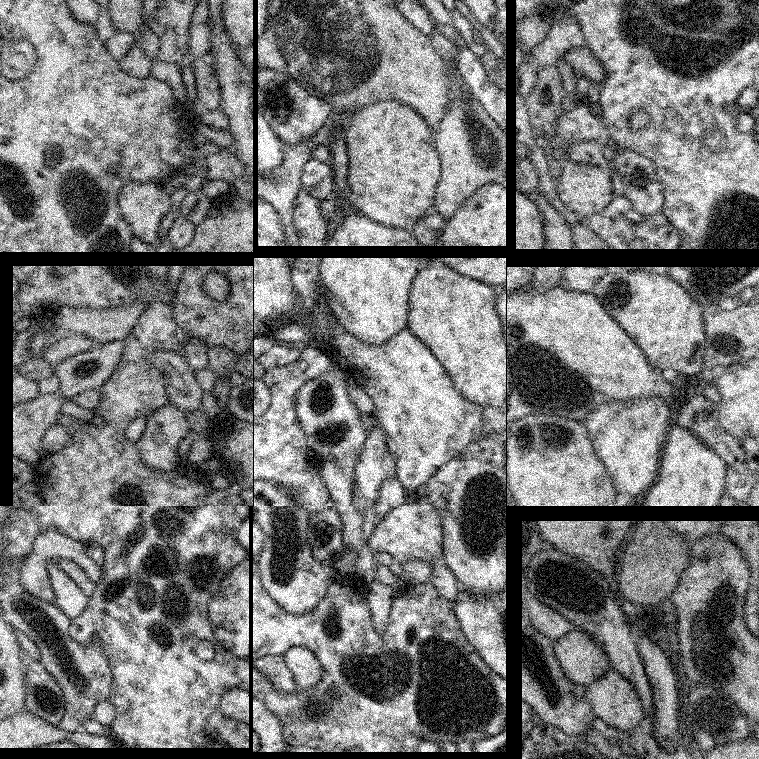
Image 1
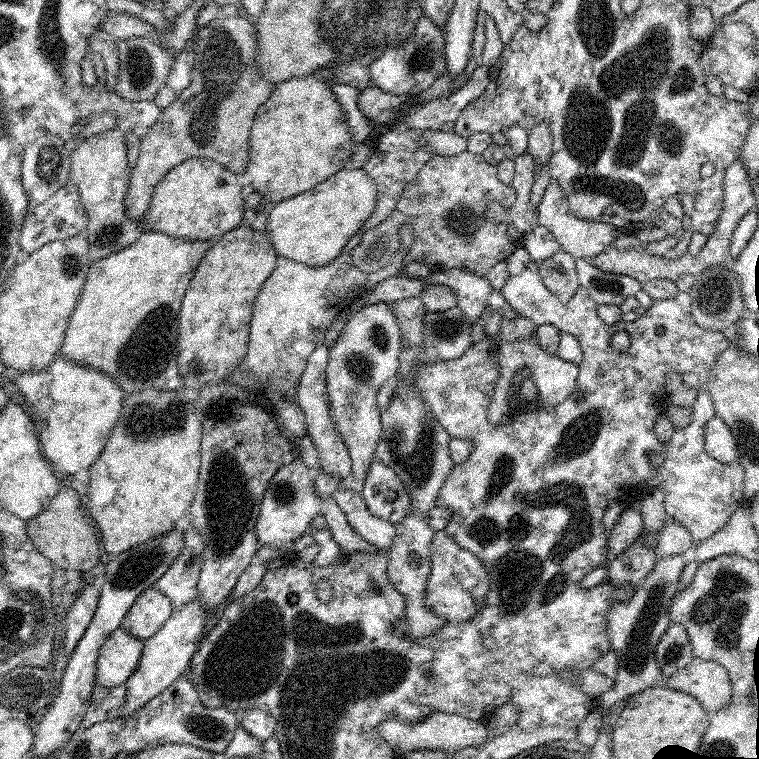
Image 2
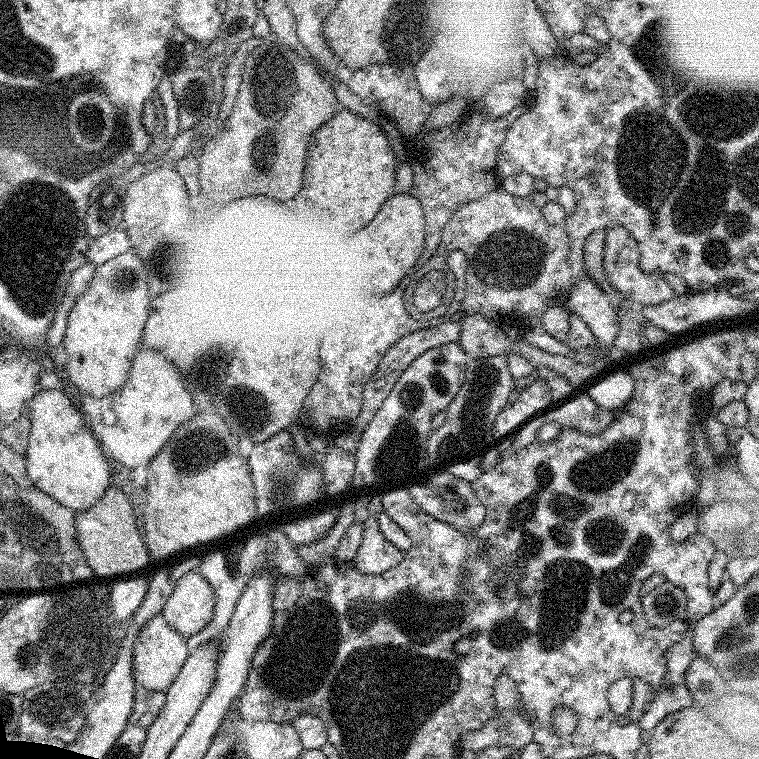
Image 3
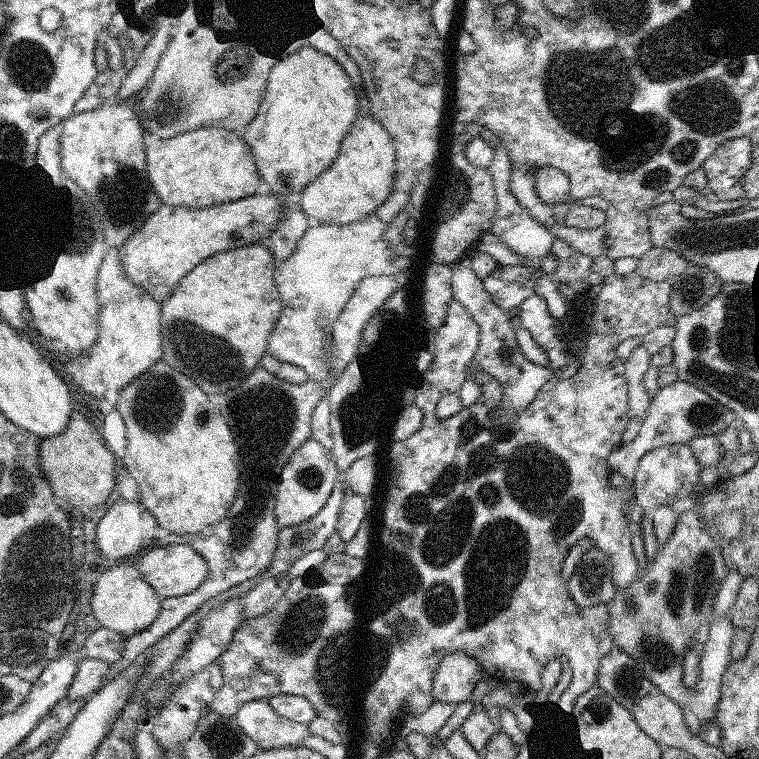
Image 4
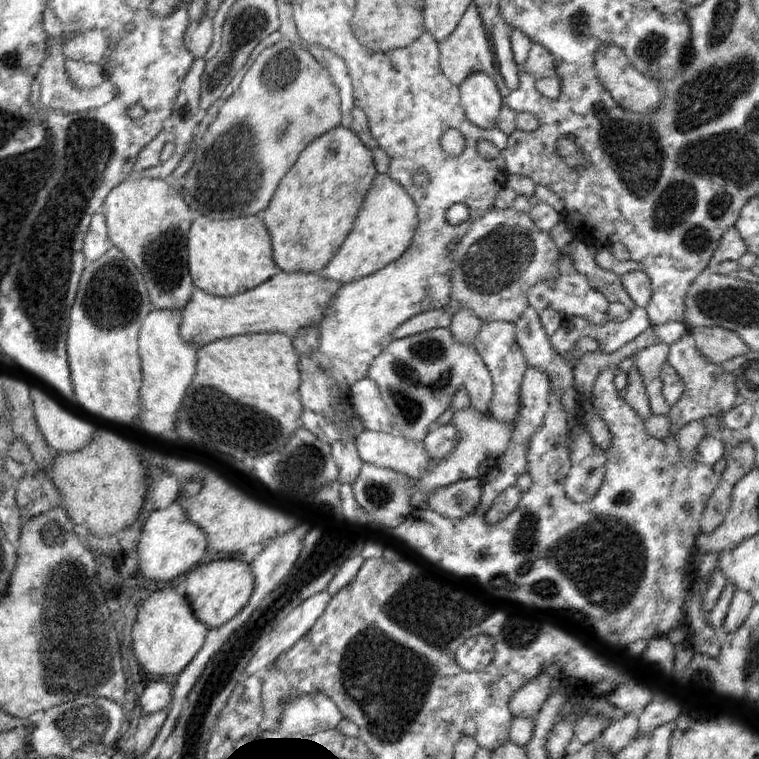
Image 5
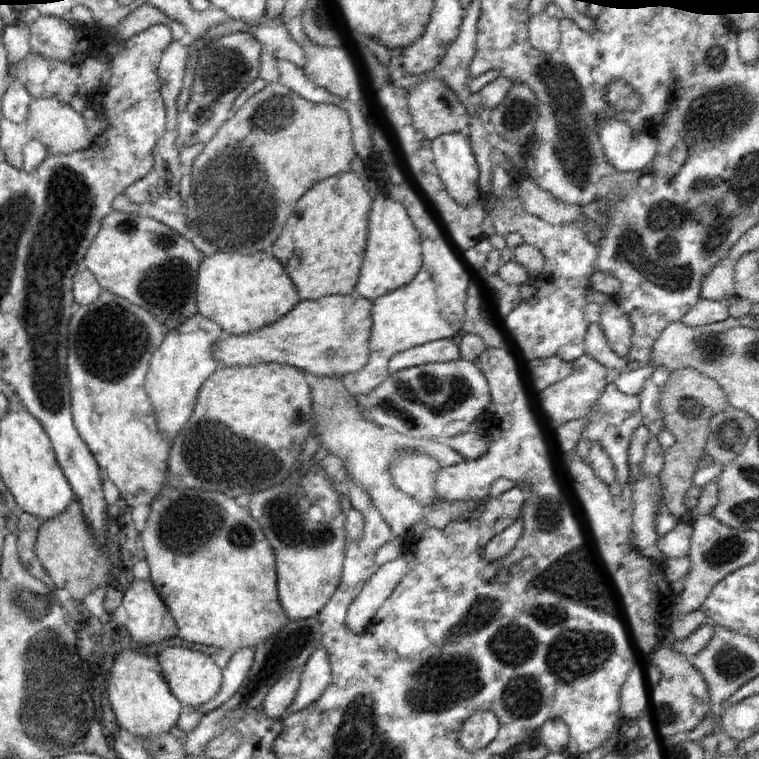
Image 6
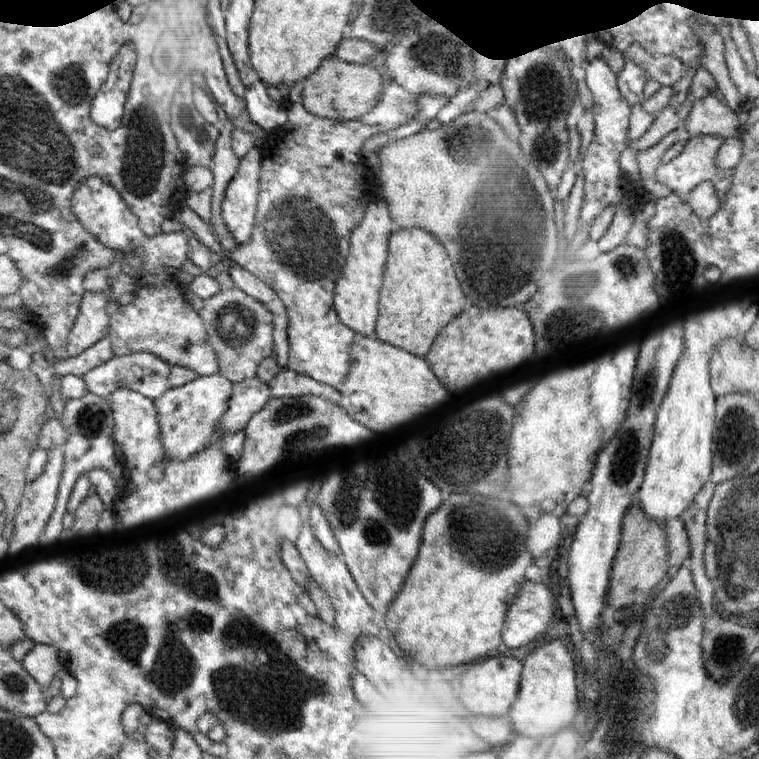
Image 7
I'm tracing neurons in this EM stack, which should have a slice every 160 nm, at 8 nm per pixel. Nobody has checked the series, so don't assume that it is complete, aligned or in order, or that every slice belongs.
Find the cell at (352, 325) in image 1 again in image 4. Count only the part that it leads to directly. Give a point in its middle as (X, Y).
(367, 163)

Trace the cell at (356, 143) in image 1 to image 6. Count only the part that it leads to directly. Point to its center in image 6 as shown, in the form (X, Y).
(324, 243)

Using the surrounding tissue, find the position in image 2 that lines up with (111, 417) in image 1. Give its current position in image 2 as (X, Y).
(590, 338)

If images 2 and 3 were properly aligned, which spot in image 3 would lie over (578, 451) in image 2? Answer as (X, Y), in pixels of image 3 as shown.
(624, 462)

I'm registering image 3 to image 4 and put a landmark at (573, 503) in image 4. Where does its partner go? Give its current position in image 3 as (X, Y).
(645, 553)

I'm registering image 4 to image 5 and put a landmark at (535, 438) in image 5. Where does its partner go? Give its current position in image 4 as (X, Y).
(467, 361)

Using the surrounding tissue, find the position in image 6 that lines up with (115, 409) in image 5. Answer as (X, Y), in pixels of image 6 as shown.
(115, 451)

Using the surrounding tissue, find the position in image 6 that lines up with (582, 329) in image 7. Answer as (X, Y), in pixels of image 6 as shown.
(153, 280)

